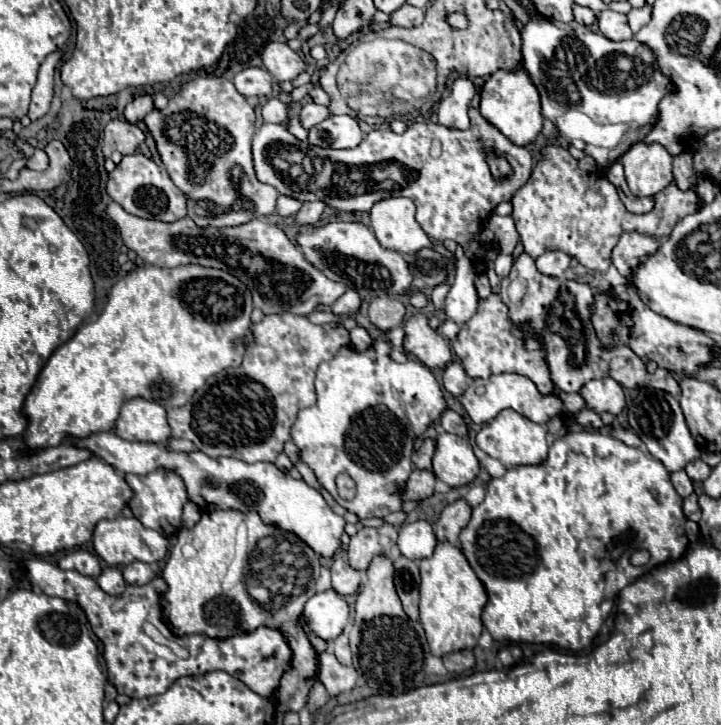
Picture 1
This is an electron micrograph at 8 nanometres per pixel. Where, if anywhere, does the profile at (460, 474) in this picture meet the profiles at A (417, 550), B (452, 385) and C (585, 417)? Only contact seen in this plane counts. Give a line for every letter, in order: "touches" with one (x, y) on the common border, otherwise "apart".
A: apart
B: apart
C: apart

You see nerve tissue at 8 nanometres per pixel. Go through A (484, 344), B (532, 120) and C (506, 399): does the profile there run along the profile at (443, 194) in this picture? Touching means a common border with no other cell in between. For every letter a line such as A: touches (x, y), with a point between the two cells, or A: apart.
A: apart
B: touches (498, 129)
C: apart

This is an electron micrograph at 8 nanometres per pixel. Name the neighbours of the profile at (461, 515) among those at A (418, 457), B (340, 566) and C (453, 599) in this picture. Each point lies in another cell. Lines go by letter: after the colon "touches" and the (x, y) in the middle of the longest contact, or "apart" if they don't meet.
A: apart
B: apart
C: touches (448, 542)

